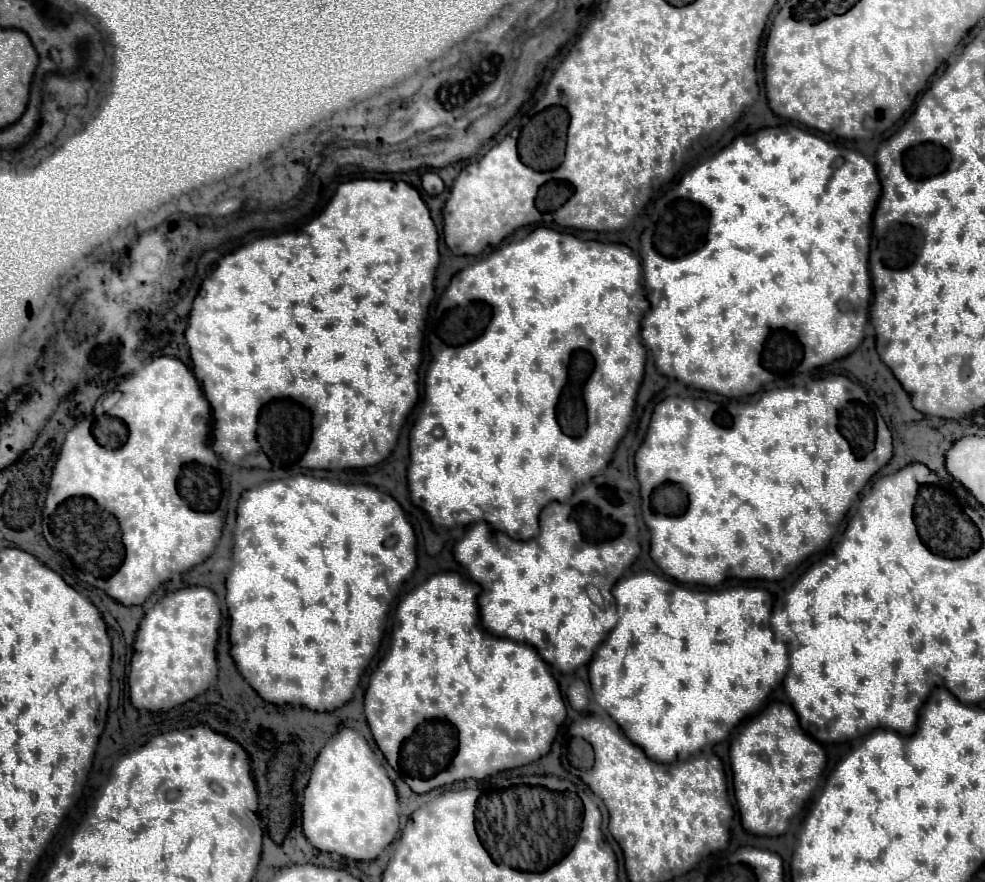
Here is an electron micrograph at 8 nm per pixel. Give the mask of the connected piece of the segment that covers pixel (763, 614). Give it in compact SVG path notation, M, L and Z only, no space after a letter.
M643 571L630 578L618 580L612 588L612 594L618 606L618 624L602 642L600 650L596 650L596 656L590 662L590 686L592 686L596 702L614 718L614 722L624 730L626 738L638 744L640 748L644 748L644 752L650 758L658 762L676 762L676 760L684 760L686 756L698 752L700 748L708 744L726 740L730 730L736 724L744 722L746 716L750 718L756 714L754 712L757 712L758 708L764 704L768 694L773 696L774 689L779 685L784 688L784 680L790 668L790 654L788 654L786 644L782 640L776 640L770 628L770 612L772 612L770 592L762 588L750 588L750 586L736 586L728 590L696 590L678 582L670 582L652 572Z

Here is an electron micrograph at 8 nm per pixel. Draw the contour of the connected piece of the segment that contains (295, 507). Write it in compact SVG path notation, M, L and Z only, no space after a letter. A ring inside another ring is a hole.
M296 474L282 480L266 482L266 486L258 486L242 492L238 502L238 518L234 528L234 548L232 548L232 568L226 580L226 604L230 612L230 654L240 670L240 674L248 680L248 684L272 704L298 704L316 712L330 712L344 706L354 688L358 686L360 674L364 666L370 662L374 652L378 650L382 638L382 624L386 620L386 612L394 596L408 574L416 568L416 534L412 524L408 522L402 506L386 492L368 486L368 484L342 484L330 482L326 478L314 478L306 474ZM394 538L392 546L386 546L386 540Z

